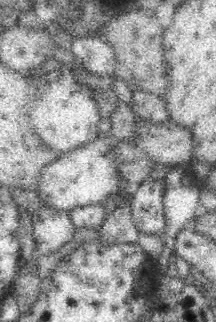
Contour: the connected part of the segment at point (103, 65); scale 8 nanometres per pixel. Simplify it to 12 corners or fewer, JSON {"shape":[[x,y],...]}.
{"shape":[[98,32],[75,37],[71,50],[81,70],[111,79],[116,57]]}

